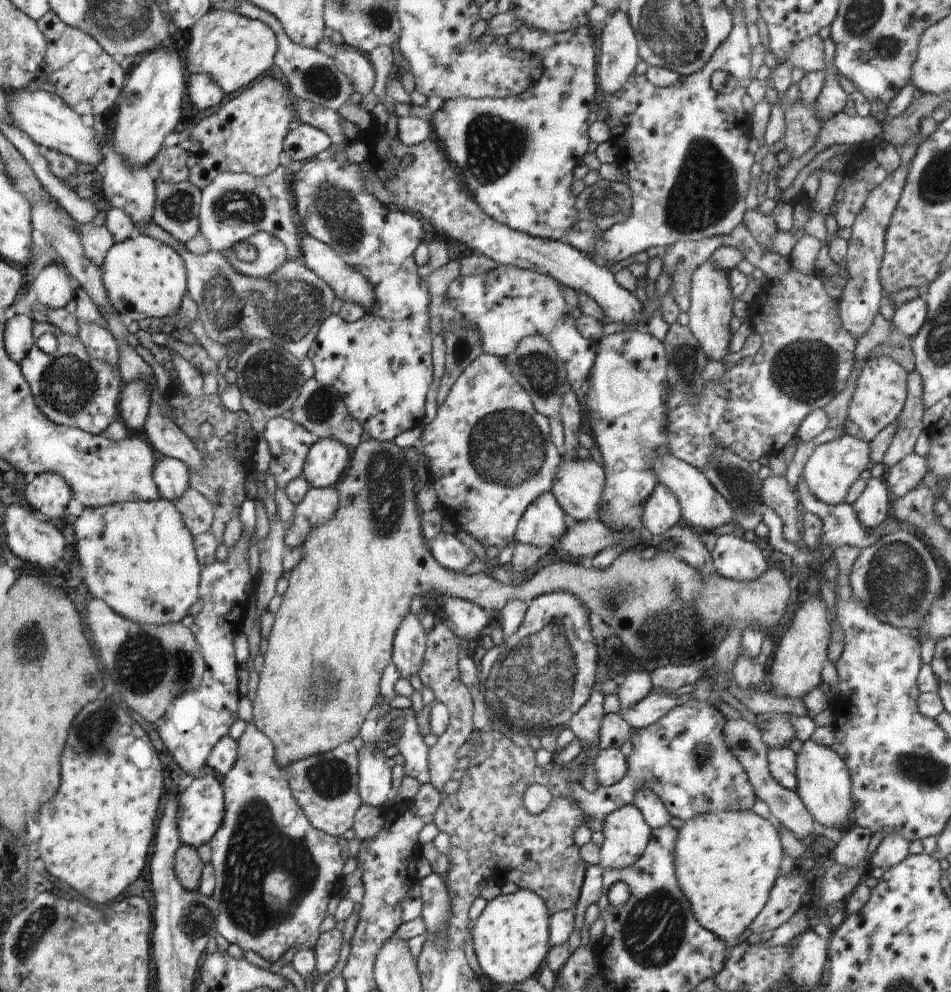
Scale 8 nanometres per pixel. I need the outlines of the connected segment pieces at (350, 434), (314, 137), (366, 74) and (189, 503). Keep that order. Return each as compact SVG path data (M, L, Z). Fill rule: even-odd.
M310 378L302 384L296 402L292 404L292 421L299 426L304 426L308 432L312 432L319 439L334 438L342 442L348 448L357 448L362 443L364 428L350 412L346 410L342 396L329 387L323 387L316 378Z
M296 123L283 141L283 150L292 161L311 160L332 144L326 132L308 124Z
M329 33L326 34L324 40L316 46L319 52L326 54L326 56L334 59L340 70L352 78L352 86L354 86L354 92L366 96L370 92L373 92L375 86L375 71L367 58L367 54L364 54L351 47L336 46L332 44L332 40L329 37Z
M191 487L184 492L180 500L174 500L173 504L183 514L187 528L195 536L200 536L210 530L214 522L213 508L210 502L199 492Z

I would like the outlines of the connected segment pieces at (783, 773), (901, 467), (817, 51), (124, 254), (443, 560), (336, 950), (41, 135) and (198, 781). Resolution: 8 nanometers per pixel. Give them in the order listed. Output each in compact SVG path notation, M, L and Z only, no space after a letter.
M774 748L768 752L768 765L771 776L784 789L797 791L796 756L789 748Z
M912 453L902 458L896 466L886 470L884 482L889 490L892 490L892 494L902 497L923 483L927 472L926 458Z
M813 35L808 38L804 38L802 42L798 42L798 44L794 44L792 46L792 52L788 54L788 58L786 58L786 62L782 62L780 64L788 64L792 66L792 68L802 68L805 74L808 72L813 72L814 70L825 70L825 53L824 53L824 42L818 35Z
M135 234L123 242L116 242L104 258L101 265L102 279L107 290L107 294L116 312L124 320L136 321L152 318L164 318L172 316L183 303L184 292L186 292L186 270L184 268L183 258L170 246L163 244L160 240Z
M440 532L429 540L430 552L434 560L443 568L462 574L476 558L476 553L452 534Z
M337 929L324 932L319 936L313 947L316 960L315 975L329 974L338 963L343 942L344 932Z
M24 88L20 92L14 92L12 96L6 94L6 98L12 122L16 122L16 126L24 130L24 134L36 140L45 150L62 152L80 164L90 164L96 167L104 162L103 148L99 146L94 128L86 126L82 121L82 116L70 108L62 97L40 90L30 92Z
M211 774L199 775L179 796L179 812L182 814L179 823L180 837L184 845L192 845L197 850L210 842L222 826L226 810L223 787Z

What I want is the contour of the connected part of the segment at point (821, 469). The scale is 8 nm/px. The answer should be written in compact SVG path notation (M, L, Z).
M844 435L815 448L808 462L804 464L804 482L814 498L828 505L838 505L845 502L845 498L852 484L868 471L870 461L870 444L858 438Z

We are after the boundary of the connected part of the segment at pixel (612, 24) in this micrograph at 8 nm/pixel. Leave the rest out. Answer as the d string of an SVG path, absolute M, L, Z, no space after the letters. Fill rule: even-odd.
M624 7L614 16L608 16L600 36L597 80L604 95L616 94L630 80L636 66L641 62L638 42Z

